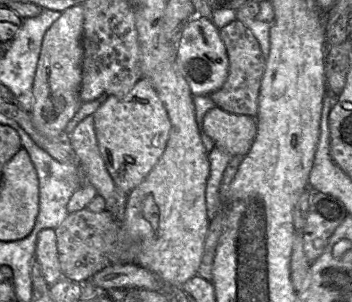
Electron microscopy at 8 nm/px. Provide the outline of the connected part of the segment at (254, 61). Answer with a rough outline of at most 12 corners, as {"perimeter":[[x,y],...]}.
{"perimeter":[[240,20],[221,28],[229,56],[216,107],[256,118],[266,59]]}

